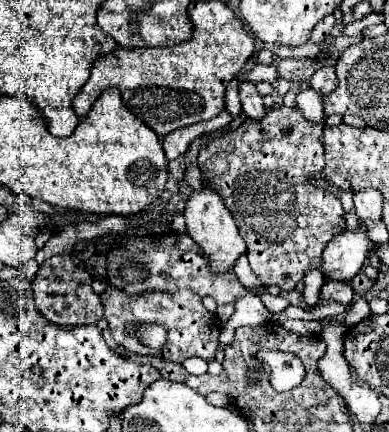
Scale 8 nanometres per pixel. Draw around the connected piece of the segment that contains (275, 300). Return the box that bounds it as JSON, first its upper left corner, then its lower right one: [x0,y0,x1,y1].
[250,286,290,314]

